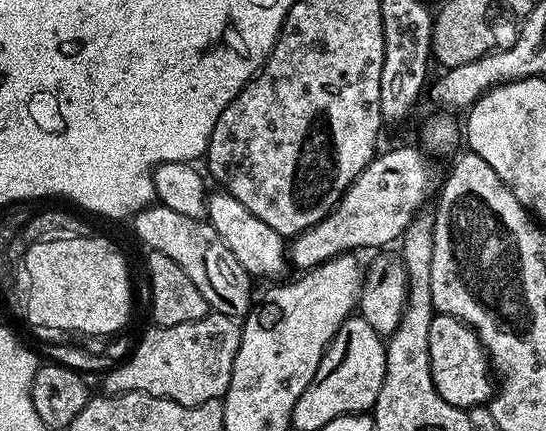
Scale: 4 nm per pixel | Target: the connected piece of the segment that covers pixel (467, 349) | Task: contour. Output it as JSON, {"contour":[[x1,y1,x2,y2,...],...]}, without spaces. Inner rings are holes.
{"contour":[[436,313,435,319,429,324,429,368,433,376,433,388,437,388,441,400,466,411,490,403,493,397,493,367,481,340,461,320,448,314]]}

